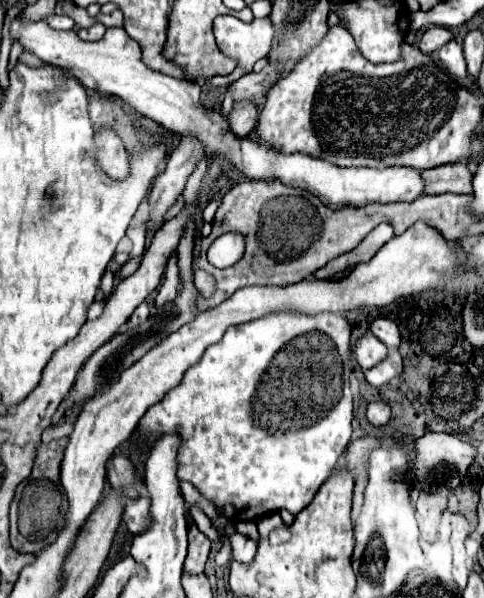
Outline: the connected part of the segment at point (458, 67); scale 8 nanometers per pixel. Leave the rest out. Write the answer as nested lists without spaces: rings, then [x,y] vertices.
[[[452,40],[448,44],[444,44],[444,48],[438,50],[438,58],[442,60],[442,64],[446,66],[446,70],[458,78],[466,78],[468,72],[466,72],[466,60],[464,60],[464,54],[462,54],[462,46]]]

